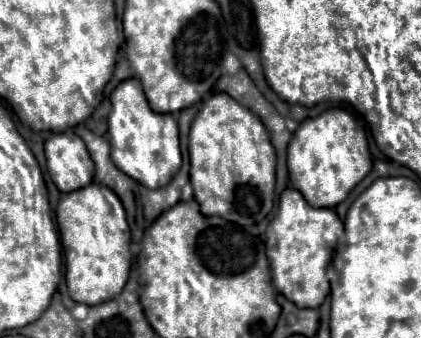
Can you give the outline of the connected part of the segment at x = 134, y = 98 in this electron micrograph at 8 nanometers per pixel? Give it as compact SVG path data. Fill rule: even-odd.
M137 79L121 81L111 93L111 113L107 139L111 143L113 163L149 189L159 189L167 185L181 167L179 151L179 131L173 115L153 113L145 101L145 93Z

